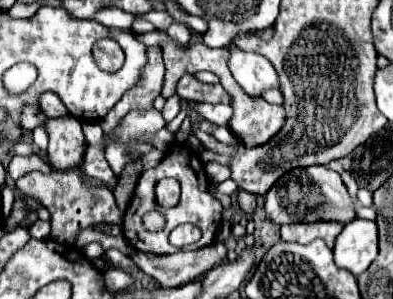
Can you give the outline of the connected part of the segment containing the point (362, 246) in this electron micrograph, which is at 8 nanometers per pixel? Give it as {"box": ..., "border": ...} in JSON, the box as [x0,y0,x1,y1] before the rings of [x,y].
{"box":[335,219,377,275],"border":[[[353,219],[339,233],[335,247],[335,263],[353,275],[363,273],[377,257],[377,225],[367,219]]]}

